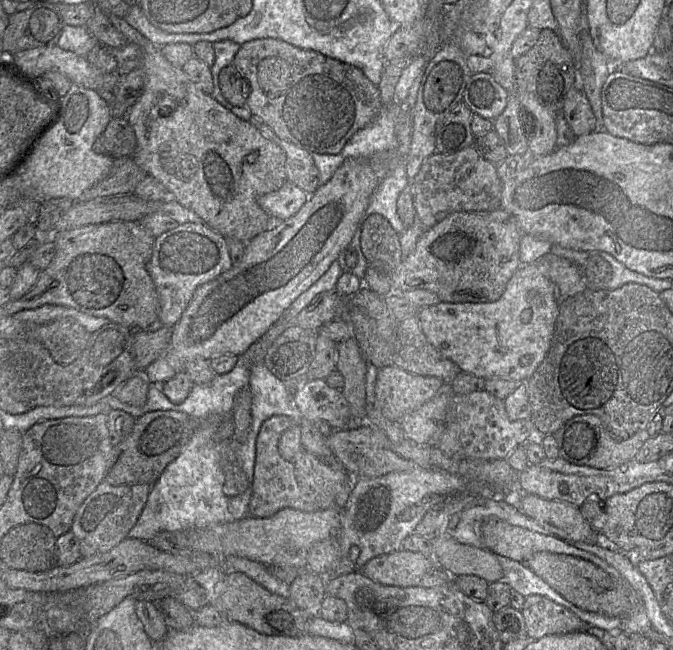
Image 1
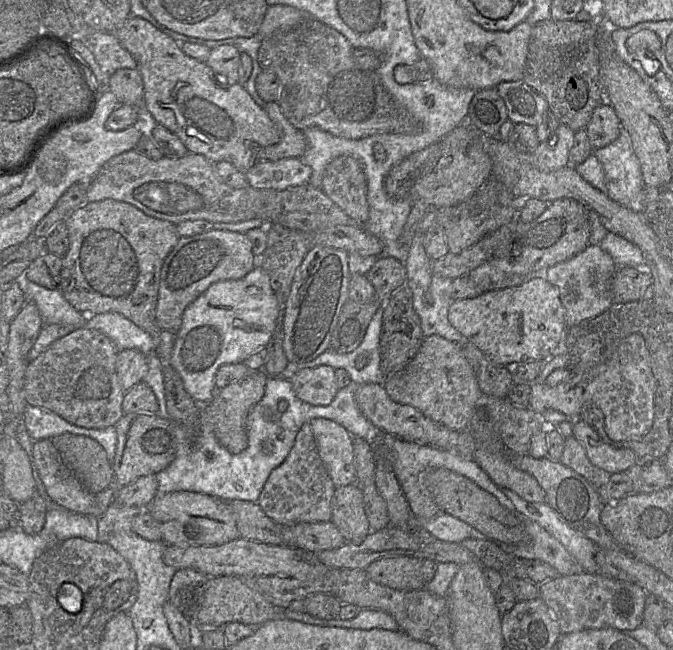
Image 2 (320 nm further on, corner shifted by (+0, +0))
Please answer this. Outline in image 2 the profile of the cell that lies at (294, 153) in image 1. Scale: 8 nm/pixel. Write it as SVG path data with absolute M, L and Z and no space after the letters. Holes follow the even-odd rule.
M268 102L262 106L269 118L277 126L280 140L260 151L260 160L300 158L306 151L307 142L303 131L295 128L284 116L278 102Z

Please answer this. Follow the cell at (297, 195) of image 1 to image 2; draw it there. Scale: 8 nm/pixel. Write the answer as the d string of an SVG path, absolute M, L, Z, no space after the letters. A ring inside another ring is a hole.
M295 157L259 160L246 173L247 186L279 191L308 184L311 176L312 168Z

